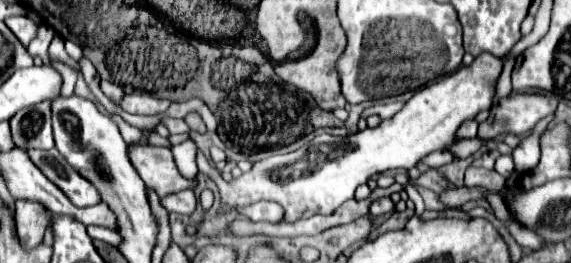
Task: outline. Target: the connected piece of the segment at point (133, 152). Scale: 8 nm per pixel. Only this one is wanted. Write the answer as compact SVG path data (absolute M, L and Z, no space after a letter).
M128 147L128 157L146 187L156 191L160 197L182 189L194 189L196 185L194 179L188 181L180 177L168 147Z

